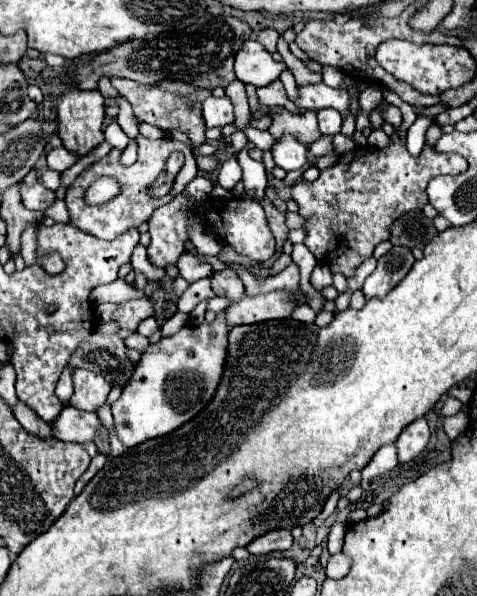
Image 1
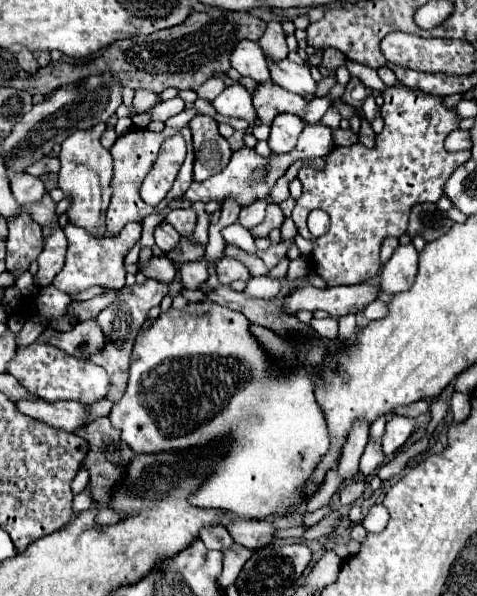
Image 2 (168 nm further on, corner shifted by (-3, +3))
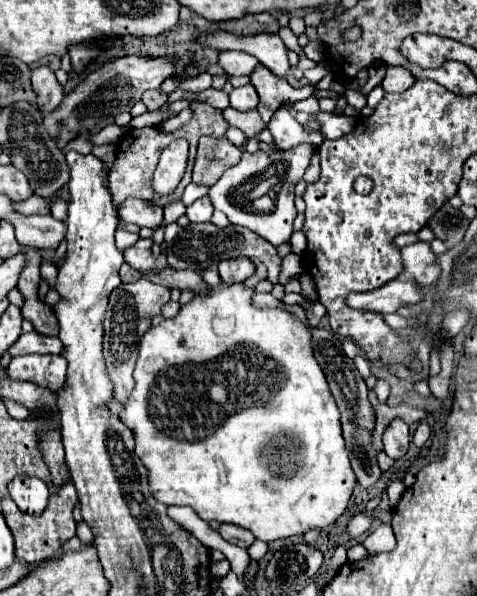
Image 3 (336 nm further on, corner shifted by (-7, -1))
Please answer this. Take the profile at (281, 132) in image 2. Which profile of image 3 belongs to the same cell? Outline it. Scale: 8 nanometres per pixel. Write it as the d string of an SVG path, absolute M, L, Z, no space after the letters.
M280 107L276 111L276 115L270 119L268 129L274 137L274 143L280 149L292 149L300 143L312 143L312 145L320 145L324 141L322 133L306 133L304 127L290 115L288 107Z

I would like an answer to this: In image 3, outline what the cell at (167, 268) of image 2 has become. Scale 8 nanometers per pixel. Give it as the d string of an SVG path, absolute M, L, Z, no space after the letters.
M138 239L132 247L124 249L124 259L130 267L138 269L138 271L152 271L152 269L164 269L166 263L166 255L160 253L160 257L152 255L152 239Z

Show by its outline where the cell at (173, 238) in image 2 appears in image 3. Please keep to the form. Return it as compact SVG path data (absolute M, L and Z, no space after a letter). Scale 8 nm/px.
M130 197L120 205L120 219L124 223L136 223L138 227L158 227L162 221L162 207Z

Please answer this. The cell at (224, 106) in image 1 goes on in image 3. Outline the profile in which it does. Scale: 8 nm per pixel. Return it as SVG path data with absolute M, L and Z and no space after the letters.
M252 83L238 87L230 93L230 107L238 111L250 111L250 109L256 109L256 105L258 105L258 93Z

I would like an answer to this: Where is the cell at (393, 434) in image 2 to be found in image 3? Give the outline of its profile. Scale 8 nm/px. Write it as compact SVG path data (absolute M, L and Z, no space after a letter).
M398 417L394 419L384 435L382 435L382 441L384 441L384 453L392 459L400 459L406 455L408 451L408 445L410 445L410 429L408 425Z

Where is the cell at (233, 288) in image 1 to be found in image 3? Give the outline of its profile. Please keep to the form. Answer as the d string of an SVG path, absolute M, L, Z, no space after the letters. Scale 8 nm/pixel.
M248 257L220 261L220 277L222 277L222 283L226 283L226 285L244 283L254 273L254 269L256 267Z

